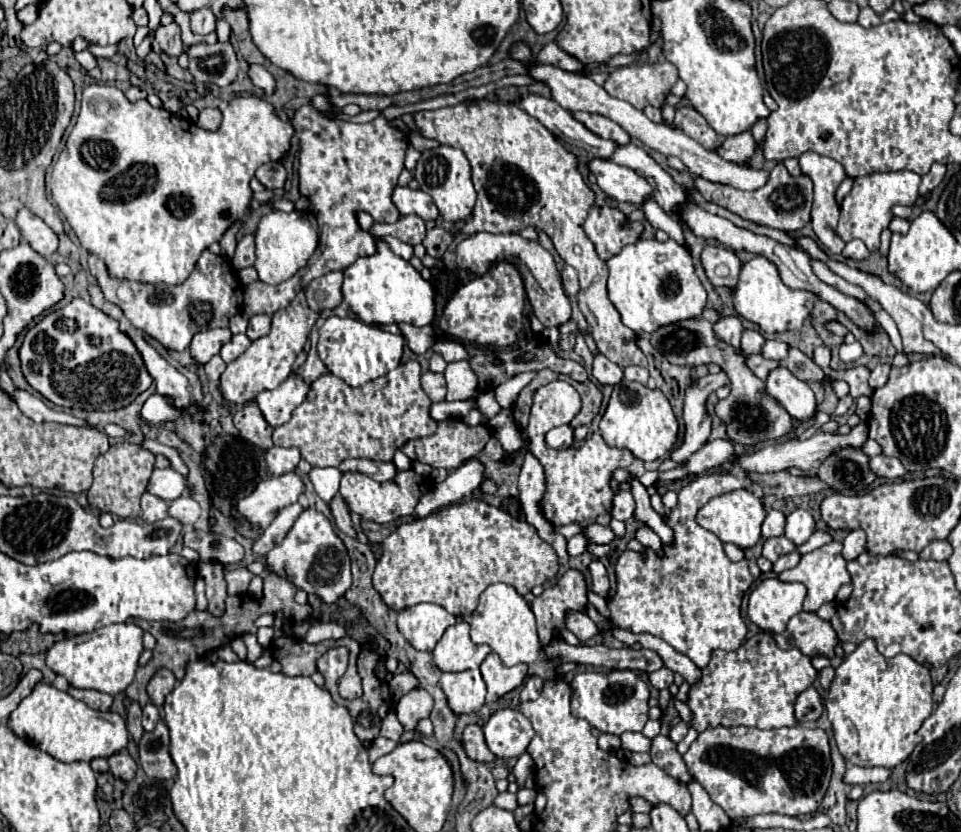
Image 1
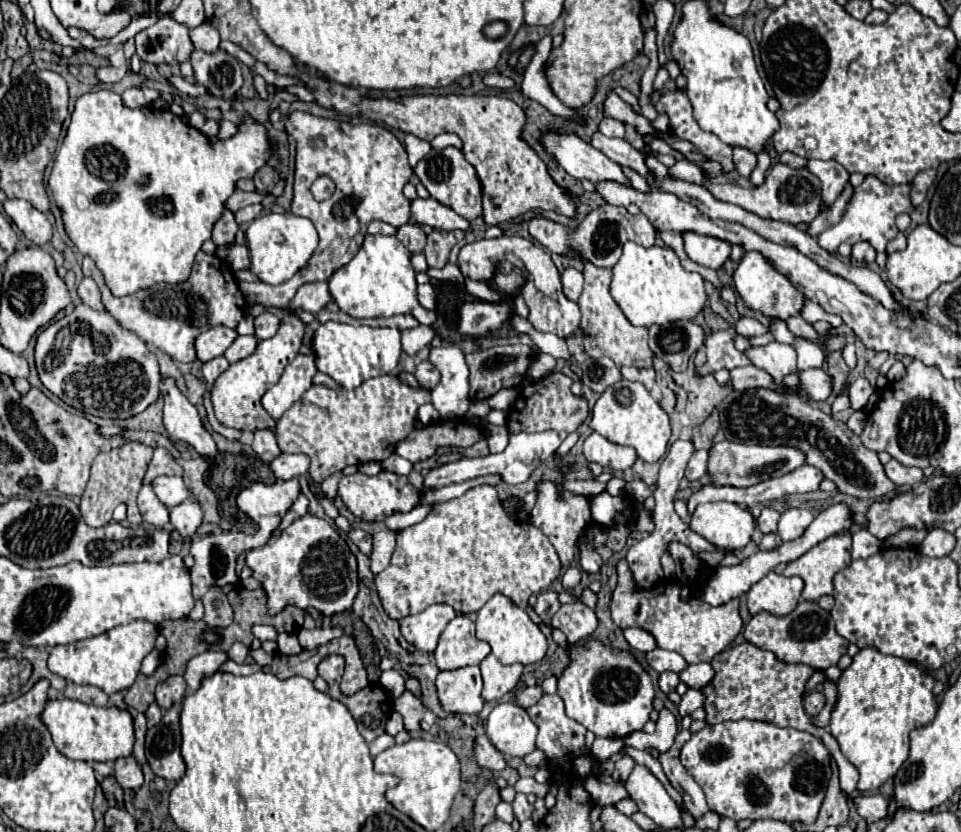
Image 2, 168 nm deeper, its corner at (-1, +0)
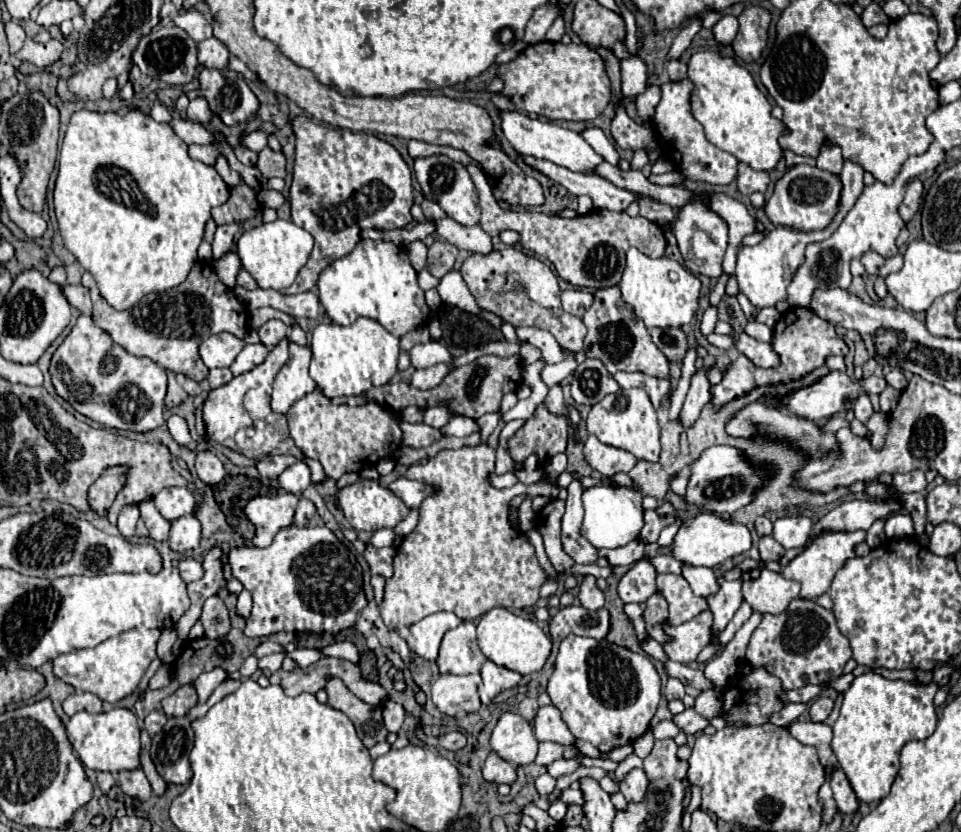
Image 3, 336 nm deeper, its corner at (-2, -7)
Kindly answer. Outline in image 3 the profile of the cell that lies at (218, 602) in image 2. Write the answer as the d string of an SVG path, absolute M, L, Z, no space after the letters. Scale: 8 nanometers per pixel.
M212 596L204 602L200 622L204 624L204 636L208 636L208 638L220 638L230 630L228 608L224 606L224 602L218 596Z

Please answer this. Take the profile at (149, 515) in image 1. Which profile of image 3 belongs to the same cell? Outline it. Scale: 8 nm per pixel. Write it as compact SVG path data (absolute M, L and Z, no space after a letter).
M144 500L138 504L140 508L140 516L146 524L146 528L150 530L150 538L152 540L166 540L168 538L168 532L170 532L170 522L156 510L154 502L152 500Z

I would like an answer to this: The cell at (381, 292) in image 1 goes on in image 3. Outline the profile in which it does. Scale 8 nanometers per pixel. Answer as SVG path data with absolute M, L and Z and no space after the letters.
M360 240L348 256L332 262L320 274L318 292L320 302L334 324L348 326L358 318L370 318L398 338L408 330L422 326L430 314L406 248L392 242Z

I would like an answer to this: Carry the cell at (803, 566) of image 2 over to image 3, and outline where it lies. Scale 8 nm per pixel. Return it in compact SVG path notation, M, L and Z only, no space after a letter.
M828 532L824 536L818 536L812 544L808 544L804 548L802 554L798 554L784 570L782 576L788 580L796 580L802 584L800 596L806 600L816 600L818 596L822 596L828 588L830 582L834 578L834 574L846 564L846 560L856 558L856 544L860 544L864 540L866 532Z

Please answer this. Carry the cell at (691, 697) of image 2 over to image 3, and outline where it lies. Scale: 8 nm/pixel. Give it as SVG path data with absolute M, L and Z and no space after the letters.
M704 690L698 698L696 698L696 704L694 704L694 710L704 716L704 718L714 718L714 716L720 716L720 692L716 690Z

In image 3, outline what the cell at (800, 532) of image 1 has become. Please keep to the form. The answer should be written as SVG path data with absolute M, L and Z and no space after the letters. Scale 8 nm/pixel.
M784 516L774 522L774 540L778 540L786 550L800 548L808 540L808 532L812 528L810 518L806 516Z

